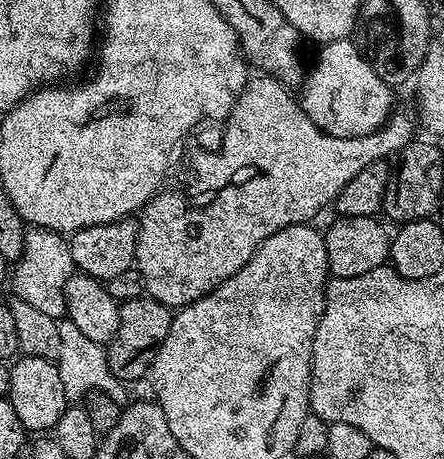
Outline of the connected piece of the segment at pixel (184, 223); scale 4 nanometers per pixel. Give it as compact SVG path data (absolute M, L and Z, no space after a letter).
M272 76L250 77L249 81L245 84L244 92L241 93L239 100L233 106L231 113L229 113L229 117L224 119L225 135L221 138L221 151L218 154L199 155L193 162L193 179L182 190L162 189L145 205L144 210L140 211L137 223L137 247L135 248L137 260L135 268L143 276L145 292L148 297L170 308L180 308L191 304L195 300L199 300L203 296L207 296L215 288L219 288L219 284L223 284L223 280L235 276L235 272L239 272L239 268L243 268L243 264L247 264L247 260L251 260L251 256L257 251L259 244L263 244L263 240L267 240L267 236L275 236L275 232L279 232L288 226L303 226L312 223L314 221L313 217L324 206L332 207L336 203L339 192L343 192L345 185L354 176L359 176L359 172L363 172L363 168L367 168L367 164L392 159L401 153L402 148L414 141L413 122L415 126L415 118L412 113L409 113L410 115L400 114L400 112L390 114L389 120L385 125L367 136L340 138L339 136L331 136L319 129L305 115L305 109L301 107L300 101L294 95L292 98L289 94L292 94L290 87L286 86L283 82L278 82Z

